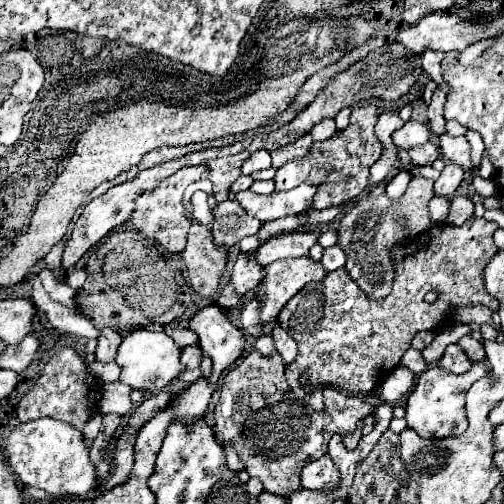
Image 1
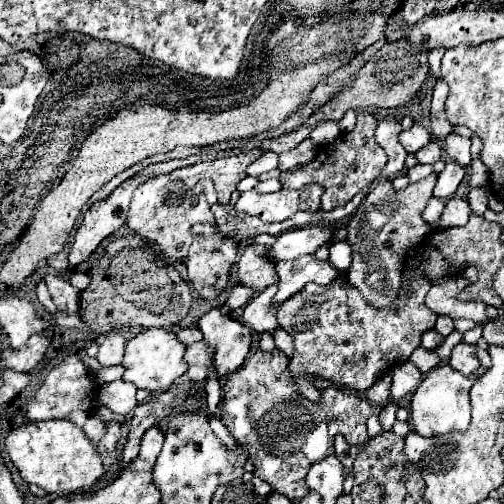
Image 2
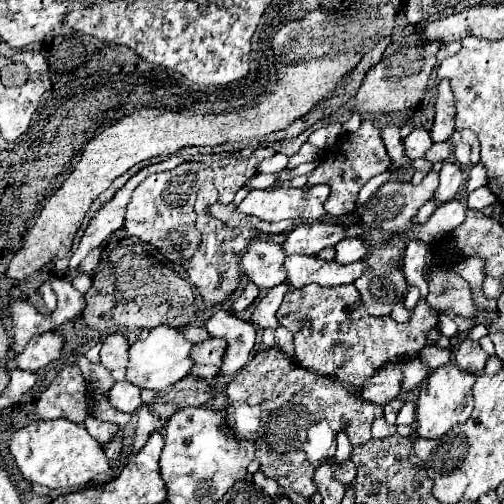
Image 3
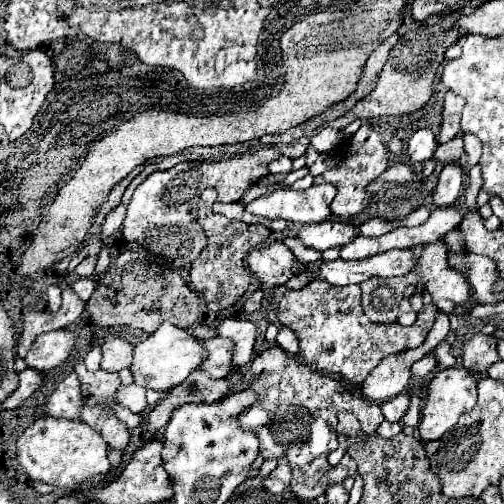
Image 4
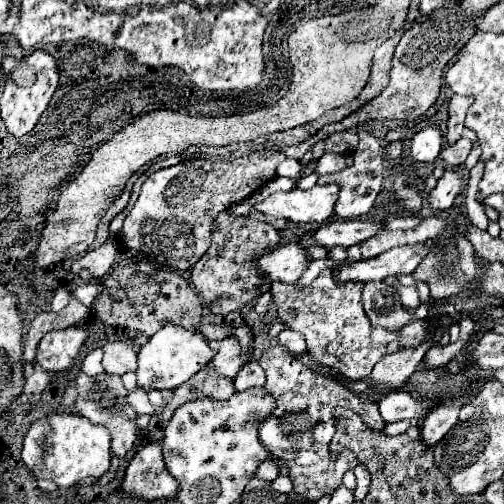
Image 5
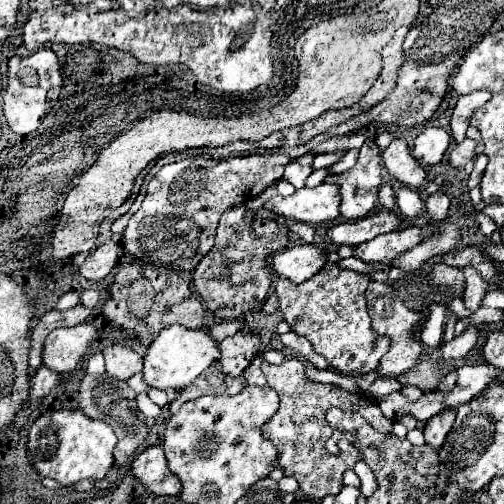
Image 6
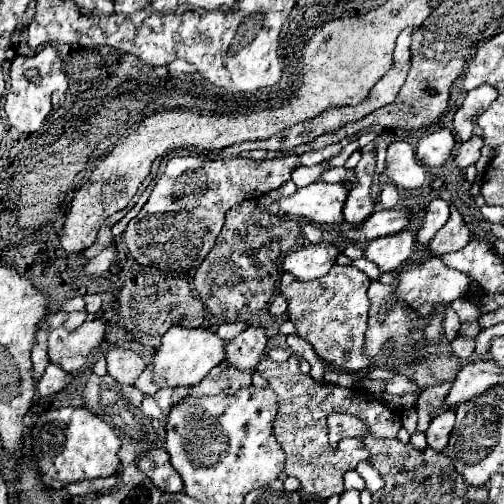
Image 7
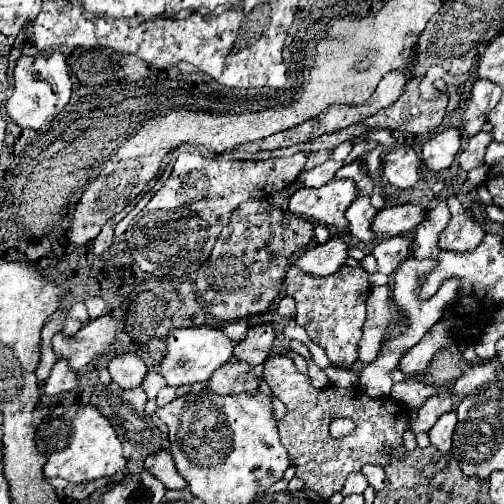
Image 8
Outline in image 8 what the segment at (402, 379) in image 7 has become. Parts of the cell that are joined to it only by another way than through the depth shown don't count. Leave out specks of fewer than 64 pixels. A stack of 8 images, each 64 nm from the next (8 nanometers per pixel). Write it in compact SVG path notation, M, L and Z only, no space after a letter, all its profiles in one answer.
M406 378L406 380L402 380L402 382L396 382L396 384L392 386L392 392L390 392L390 396L392 396L394 400L408 404L412 410L418 410L418 406L420 406L428 396L432 396L432 394L436 394L436 388L434 388L434 386L426 386L426 384L422 384L422 382L412 380L412 378Z

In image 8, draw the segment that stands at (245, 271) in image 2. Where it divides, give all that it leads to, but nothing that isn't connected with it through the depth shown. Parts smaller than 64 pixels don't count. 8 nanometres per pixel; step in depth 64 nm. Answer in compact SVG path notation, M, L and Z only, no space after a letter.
M328 240L326 244L318 244L314 248L304 250L296 260L294 266L310 276L330 276L340 268L346 260L348 246L340 240Z

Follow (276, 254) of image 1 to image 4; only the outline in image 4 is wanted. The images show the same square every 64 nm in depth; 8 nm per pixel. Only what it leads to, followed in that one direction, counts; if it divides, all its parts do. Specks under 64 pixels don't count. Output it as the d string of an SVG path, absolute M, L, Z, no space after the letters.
M324 220L320 224L306 224L298 230L296 240L302 242L308 248L314 250L328 250L334 246L342 246L348 244L350 240L354 240L358 236L356 226L346 224L346 222L330 222Z

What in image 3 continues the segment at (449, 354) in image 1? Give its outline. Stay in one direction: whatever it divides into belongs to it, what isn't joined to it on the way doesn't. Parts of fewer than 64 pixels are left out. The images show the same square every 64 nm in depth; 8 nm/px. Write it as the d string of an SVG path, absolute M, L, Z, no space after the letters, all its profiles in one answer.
M464 340L464 342L458 346L458 350L454 352L454 360L456 360L456 366L462 368L464 372L480 376L480 374L484 372L484 364L486 364L486 360L488 360L488 354L480 348L478 342Z

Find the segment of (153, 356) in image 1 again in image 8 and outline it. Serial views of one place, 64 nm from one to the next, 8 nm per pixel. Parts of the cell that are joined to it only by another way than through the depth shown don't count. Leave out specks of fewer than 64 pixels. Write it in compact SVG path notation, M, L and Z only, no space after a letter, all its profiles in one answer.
M200 326L200 328L174 328L166 336L166 352L160 360L160 376L168 386L184 386L184 384L200 384L206 382L216 368L226 364L232 358L234 340L224 336L218 328Z

